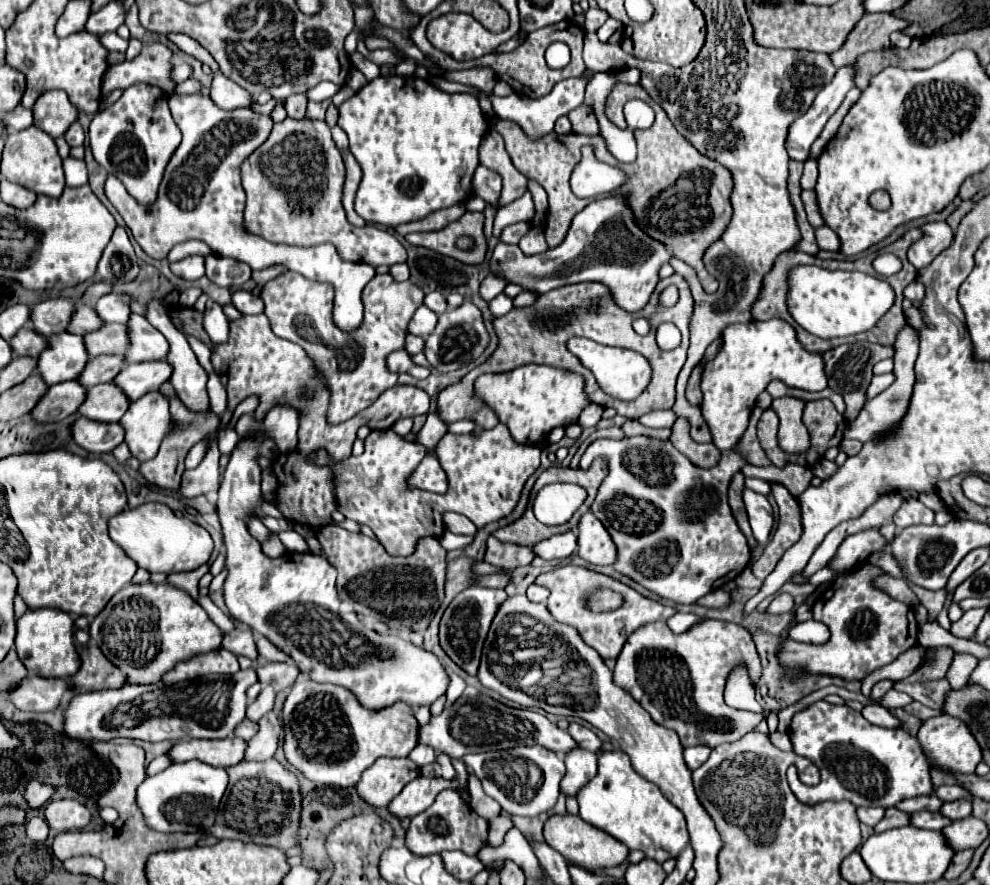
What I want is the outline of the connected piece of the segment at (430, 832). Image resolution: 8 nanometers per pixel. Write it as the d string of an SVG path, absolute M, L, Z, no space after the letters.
M441 790L431 808L411 818L405 846L417 856L431 856L441 850L461 850L465 854L475 856L477 850L487 842L487 830L487 820L477 816L477 812L471 806L467 806L457 792Z

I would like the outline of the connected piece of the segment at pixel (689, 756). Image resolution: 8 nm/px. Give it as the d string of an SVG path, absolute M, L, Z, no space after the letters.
M693 746L693 748L685 748L683 758L689 770L697 770L707 758L709 758L711 750L707 750L707 746Z

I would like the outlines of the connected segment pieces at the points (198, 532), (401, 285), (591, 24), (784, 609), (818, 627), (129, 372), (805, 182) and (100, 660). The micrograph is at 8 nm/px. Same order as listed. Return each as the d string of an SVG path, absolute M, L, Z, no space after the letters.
M157 502L127 508L119 516L111 518L109 536L139 568L149 574L179 574L197 570L209 560L213 550L213 540L203 526L191 522L189 518L177 518L169 506Z
M269 266L253 272L257 284L265 284L261 298L273 332L279 338L299 344L313 360L317 378L329 390L327 422L341 424L353 418L363 408L371 406L379 394L397 384L397 374L387 370L385 358L405 346L407 324L413 312L423 304L423 292L407 282L395 282L389 274L375 274L363 288L365 320L359 330L345 334L333 326L333 288L325 282L313 282L295 272L285 272L283 266Z
M587 10L587 12L585 12L585 24L583 24L585 32L597 32L599 26L601 26L607 18L609 18L609 14L603 12L603 10Z
M779 592L779 594L771 600L771 604L767 606L767 614L787 614L787 612L791 612L791 608L793 608L793 598L791 598L791 594Z
M817 620L797 622L789 630L789 638L797 640L797 642L805 642L805 644L823 644L829 640L829 628Z
M139 362L123 366L123 370L111 382L133 402L143 394L157 390L157 386L161 386L163 380L169 380L169 376L171 366L167 362Z
M807 160L804 163L803 176L801 176L801 190L813 190L818 178L817 160Z
M89 642L85 652L79 648L79 654L81 654L83 666L79 668L79 674L75 674L75 682L83 686L83 692L125 684L123 674L119 674L119 670L115 670L115 666L107 662L107 658L95 646L95 642Z

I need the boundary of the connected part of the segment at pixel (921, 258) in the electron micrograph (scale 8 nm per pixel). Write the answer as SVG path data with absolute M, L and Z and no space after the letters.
M929 222L921 226L921 232L923 236L917 242L913 242L907 252L909 262L917 270L931 264L935 256L951 244L951 238L953 238L953 230L945 222Z

